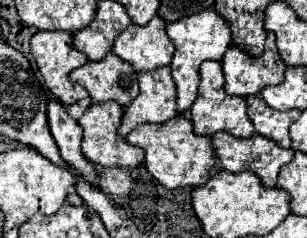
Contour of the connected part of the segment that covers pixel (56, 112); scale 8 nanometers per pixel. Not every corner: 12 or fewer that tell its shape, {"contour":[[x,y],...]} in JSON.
{"contour":[[48,102],[48,124],[62,160],[98,186],[82,154],[82,126],[60,102]]}

